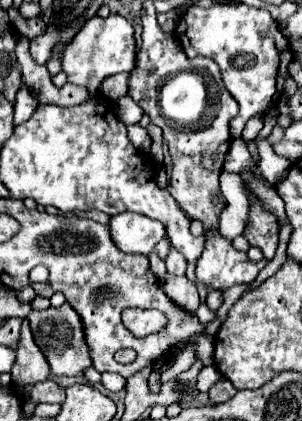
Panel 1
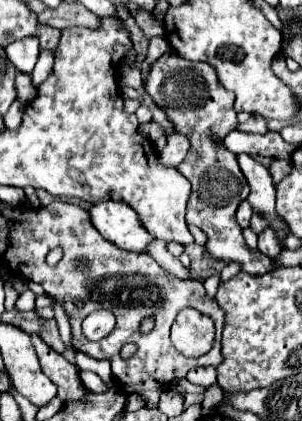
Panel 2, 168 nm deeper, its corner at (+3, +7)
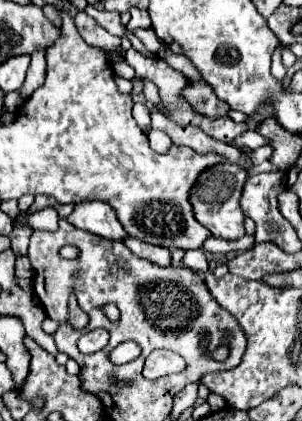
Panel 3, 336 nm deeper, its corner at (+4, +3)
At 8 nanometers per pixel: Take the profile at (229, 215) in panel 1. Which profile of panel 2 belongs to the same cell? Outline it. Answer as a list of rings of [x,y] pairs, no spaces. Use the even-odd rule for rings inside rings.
[[[243,201],[243,203],[239,205],[239,209],[237,209],[237,221],[239,221],[239,225],[241,225],[241,227],[249,227],[251,213],[253,213],[251,205],[249,205],[247,201]]]

